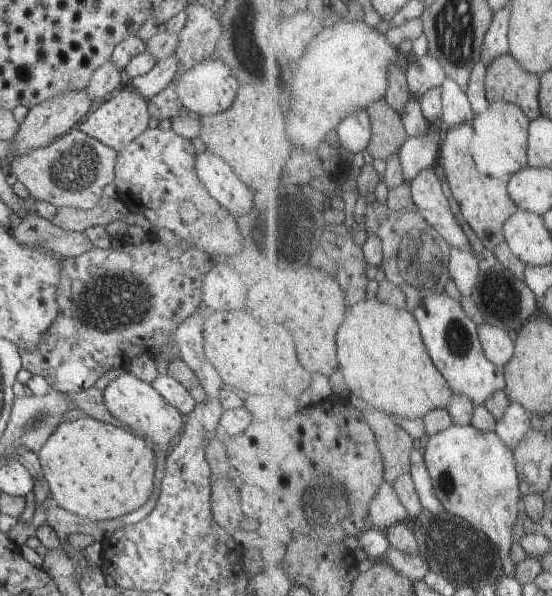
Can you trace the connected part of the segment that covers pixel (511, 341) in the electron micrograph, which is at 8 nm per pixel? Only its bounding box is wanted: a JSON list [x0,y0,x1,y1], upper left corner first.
[480,324,517,366]

